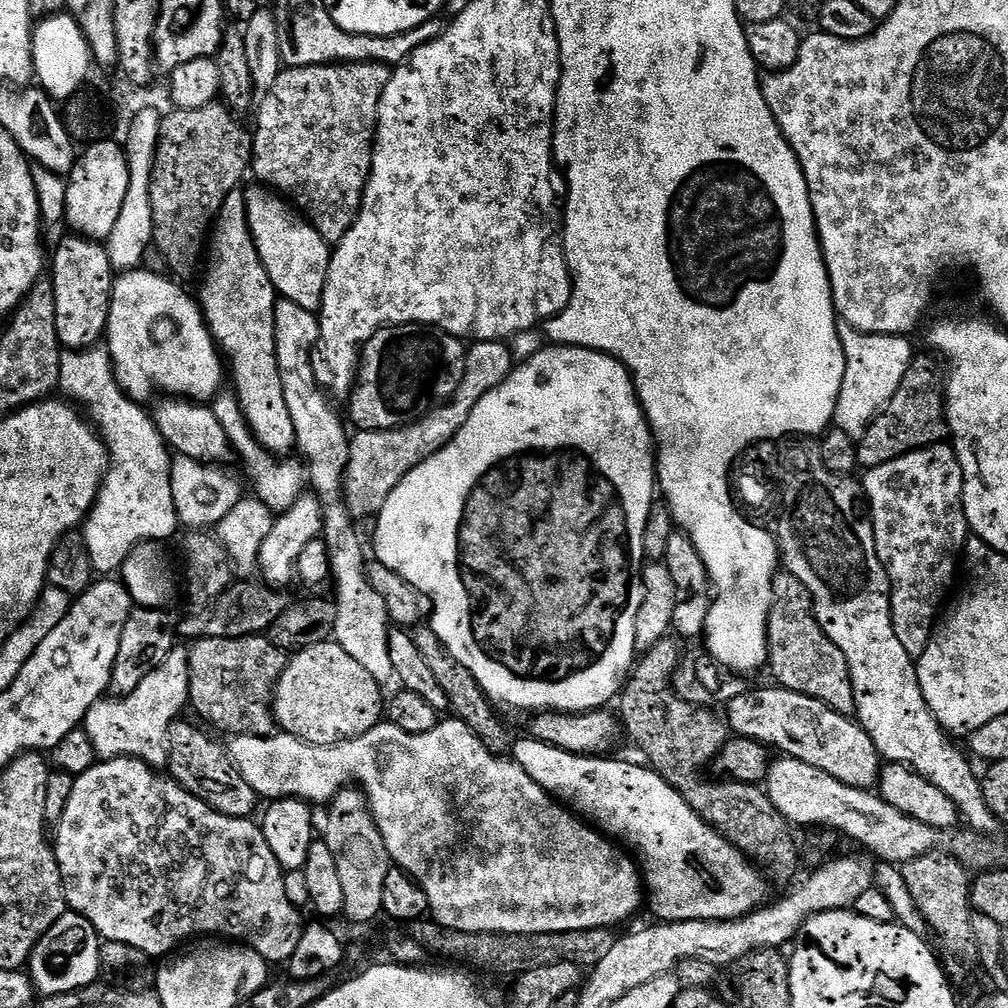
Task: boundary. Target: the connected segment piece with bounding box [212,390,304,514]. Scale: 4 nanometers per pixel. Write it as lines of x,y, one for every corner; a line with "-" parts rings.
222,390
213,397
212,409
215,418
222,425
222,430
226,431
229,447
233,453
238,454
244,472
252,484
255,499
260,500
273,514
285,512
301,496
304,488
304,474
297,466
292,464
278,464
274,462
275,457
264,450
257,442
252,432
245,422
244,413
241,410
240,401
233,391

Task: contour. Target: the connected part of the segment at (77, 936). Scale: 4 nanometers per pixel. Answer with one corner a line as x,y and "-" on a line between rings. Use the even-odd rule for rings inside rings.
66,914
46,930
46,934
36,943
36,948
32,951
30,961
30,979
32,987
41,997
65,996
67,992
78,992
82,988
91,988
93,984
101,979
102,969
100,967
100,945
102,937
92,928
89,920
75,914

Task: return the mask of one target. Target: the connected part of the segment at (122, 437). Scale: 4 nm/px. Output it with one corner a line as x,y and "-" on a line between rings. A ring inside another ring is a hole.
107,347
61,351
59,391
83,409
108,449
108,466
96,504
82,525
82,535
93,573
116,574
138,545
165,542
181,527
171,478
174,456
149,409
147,412
143,403
131,400
121,390

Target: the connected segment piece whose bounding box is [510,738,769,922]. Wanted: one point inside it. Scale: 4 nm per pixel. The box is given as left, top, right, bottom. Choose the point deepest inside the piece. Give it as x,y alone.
691,872

